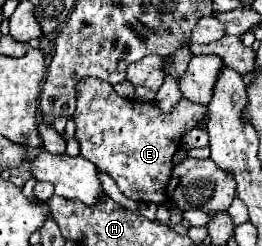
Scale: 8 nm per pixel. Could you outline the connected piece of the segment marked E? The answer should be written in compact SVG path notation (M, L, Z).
M88 76L76 84L76 112L74 112L74 122L76 122L76 138L82 148L82 156L90 160L96 168L102 172L110 174L118 188L124 192L124 196L136 200L136 202L156 202L162 204L166 202L166 186L168 178L172 176L172 156L176 154L180 146L180 138L192 130L198 128L206 116L206 106L202 104L192 104L186 98L180 98L174 110L162 112L156 102L138 102L138 100L128 100L120 98L112 84L102 82L94 76Z

